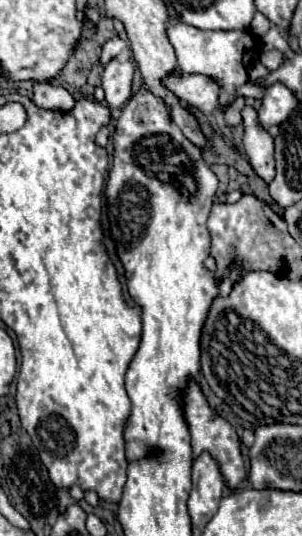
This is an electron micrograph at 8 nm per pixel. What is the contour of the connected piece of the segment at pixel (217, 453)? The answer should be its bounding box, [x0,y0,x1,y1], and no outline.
[183,383,245,489]

